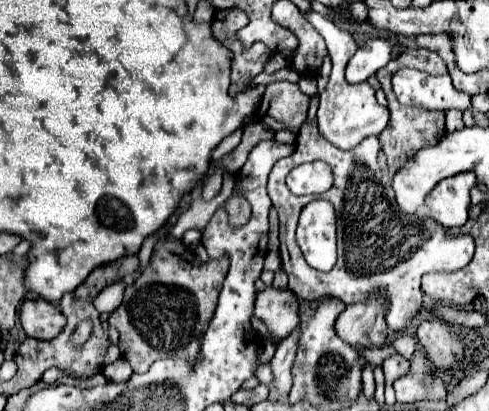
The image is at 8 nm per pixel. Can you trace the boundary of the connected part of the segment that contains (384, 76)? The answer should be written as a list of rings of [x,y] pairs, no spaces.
[[[405,49],[399,59],[391,61],[387,67],[383,67],[383,69],[377,71],[377,79],[381,83],[381,89],[385,91],[385,97],[389,101],[389,111],[391,111],[391,121],[385,127],[385,131],[379,135],[381,151],[387,157],[387,175],[389,177],[393,177],[415,155],[415,151],[419,151],[423,147],[437,145],[439,139],[445,135],[445,115],[443,112],[401,105],[397,101],[397,97],[393,95],[393,89],[391,89],[391,75],[393,75],[393,71],[397,71],[399,67],[415,67],[415,69],[421,69],[423,71],[425,69],[425,55],[429,55],[429,51],[425,51],[425,49],[417,49],[417,51]]]

